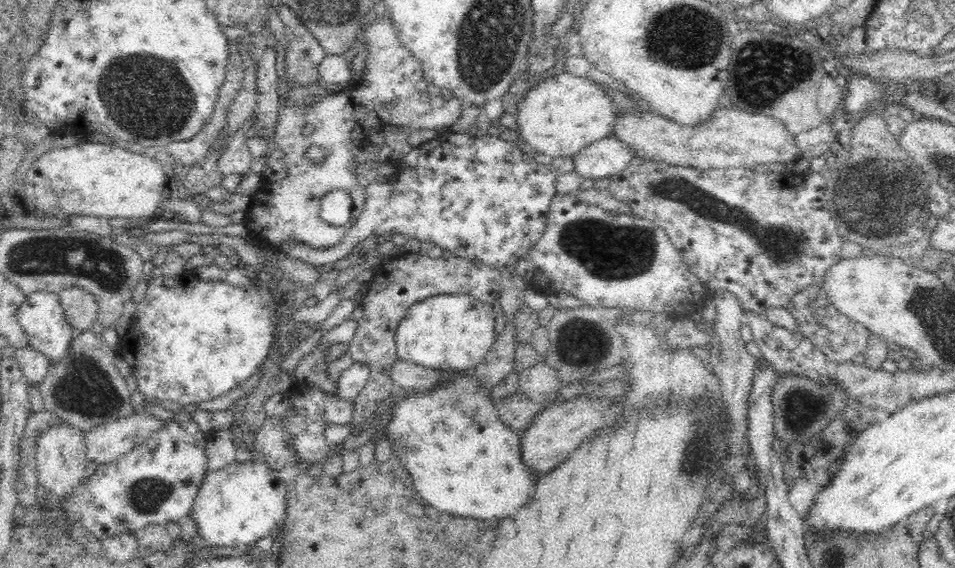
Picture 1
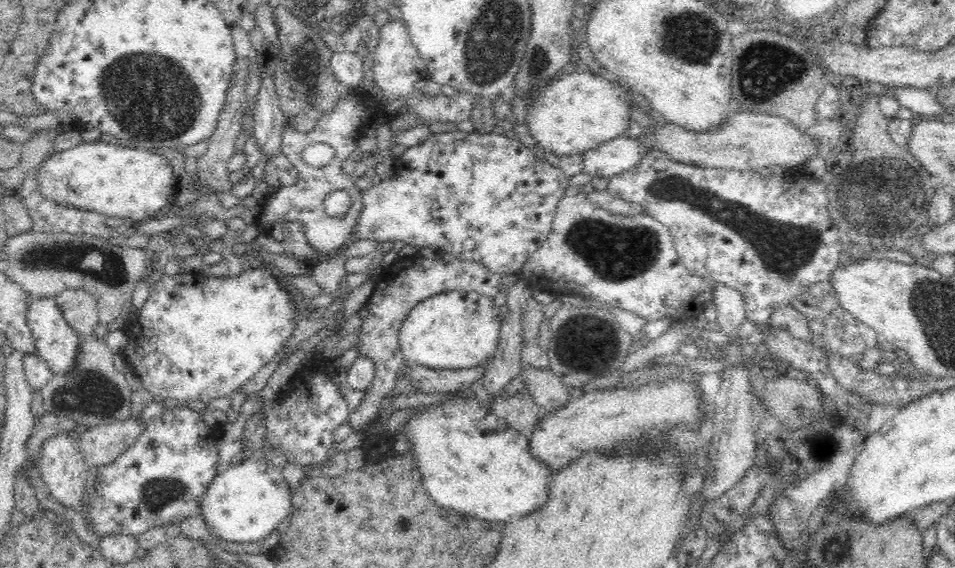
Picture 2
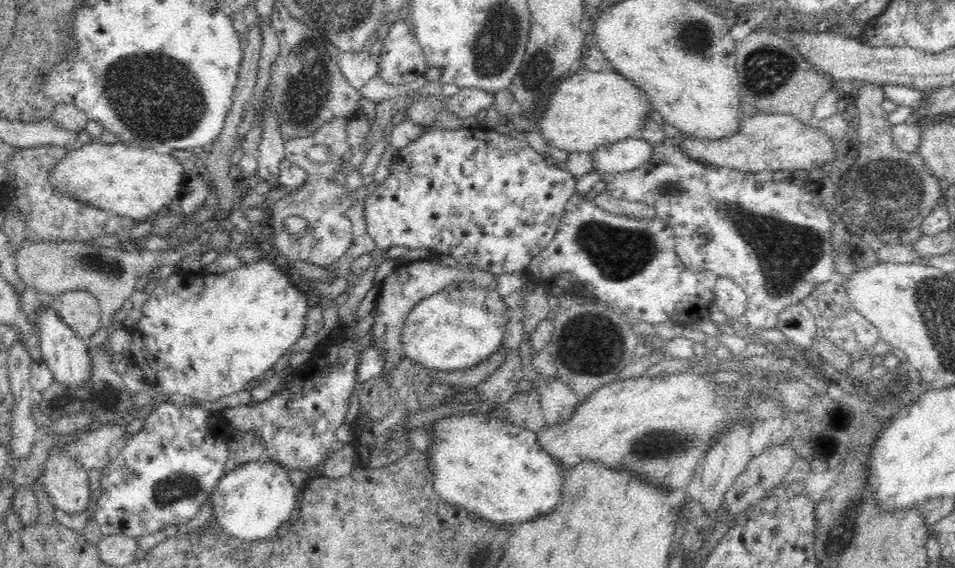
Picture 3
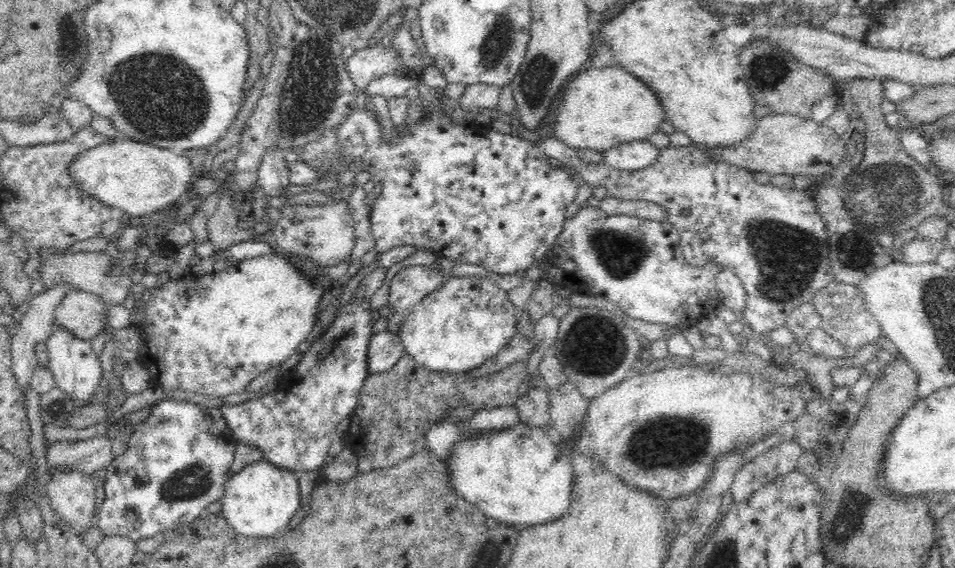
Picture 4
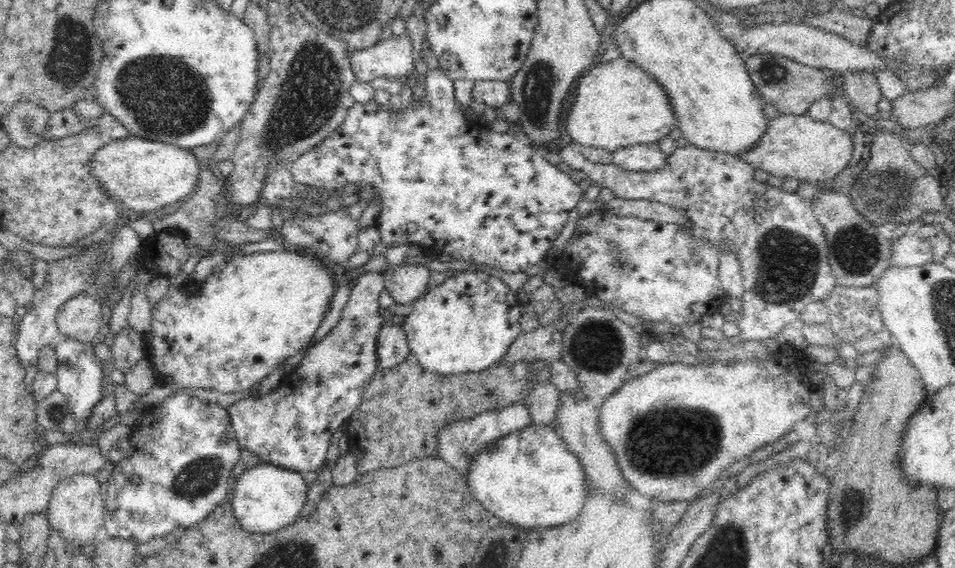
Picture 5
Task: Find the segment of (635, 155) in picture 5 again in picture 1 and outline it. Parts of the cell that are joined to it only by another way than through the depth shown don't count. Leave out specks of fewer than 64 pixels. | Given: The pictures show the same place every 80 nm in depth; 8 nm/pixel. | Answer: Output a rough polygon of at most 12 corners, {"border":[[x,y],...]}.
{"border":[[610,136],[573,156],[580,176],[595,180],[622,172],[631,148]]}

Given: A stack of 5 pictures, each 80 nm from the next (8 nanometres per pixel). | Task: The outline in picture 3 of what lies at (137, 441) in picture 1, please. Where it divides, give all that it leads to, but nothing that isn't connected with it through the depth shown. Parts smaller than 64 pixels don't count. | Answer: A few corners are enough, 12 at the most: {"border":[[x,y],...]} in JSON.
{"border":[[126,427],[84,432],[68,454],[88,472],[104,469],[129,438]]}

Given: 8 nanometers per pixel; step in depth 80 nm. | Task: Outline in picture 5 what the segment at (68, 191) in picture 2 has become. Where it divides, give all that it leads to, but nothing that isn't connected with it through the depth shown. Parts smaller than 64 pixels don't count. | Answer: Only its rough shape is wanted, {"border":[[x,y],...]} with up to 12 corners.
{"border":[[129,135],[89,171],[142,214],[186,200],[201,167],[192,149]]}

